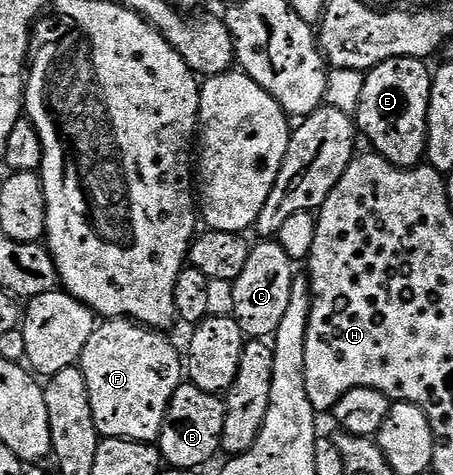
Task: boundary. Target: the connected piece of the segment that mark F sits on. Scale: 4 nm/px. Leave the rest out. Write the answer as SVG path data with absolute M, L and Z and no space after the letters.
M103 319L101 323L97 325L88 338L87 345L84 346L83 354L80 359L80 367L84 374L84 382L88 382L88 398L92 402L92 418L96 422L96 430L99 437L108 440L135 440L141 444L154 444L157 441L160 430L164 426L164 418L166 417L166 411L170 405L170 399L172 394L178 388L178 385L183 383L184 380L184 360L178 352L174 349L174 344L169 340L169 335L163 334L161 331L155 330L144 324L136 324L133 320L108 320Z

